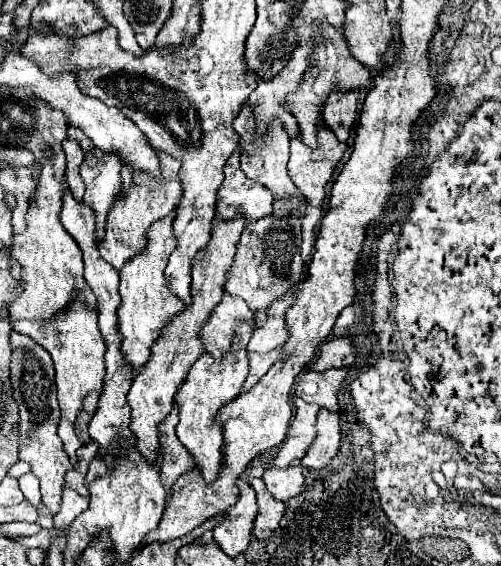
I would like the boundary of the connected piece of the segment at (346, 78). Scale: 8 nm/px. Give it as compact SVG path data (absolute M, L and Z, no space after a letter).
M322 24L322 38L318 40L318 46L314 50L314 56L310 56L310 68L306 70L302 88L298 92L294 92L294 96L288 96L286 100L290 100L290 110L294 112L300 132L302 132L302 142L310 148L318 148L318 122L322 118L322 110L324 104L328 100L328 94L334 88L340 88L342 92L352 90L352 88L360 88L364 86L366 90L372 86L372 76L368 72L368 68L362 68L362 64L358 64L358 60L352 58L348 42L344 40L344 34L340 28L330 28L328 24Z

